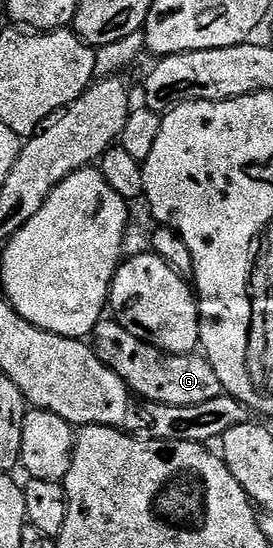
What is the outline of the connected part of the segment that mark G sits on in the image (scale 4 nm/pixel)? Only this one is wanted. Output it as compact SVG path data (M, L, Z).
M112 317L102 318L97 324L91 346L134 396L142 395L142 400L163 405L203 405L203 401L211 401L211 397L223 393L219 377L215 377L215 369L204 354L168 355L139 337L131 337Z

